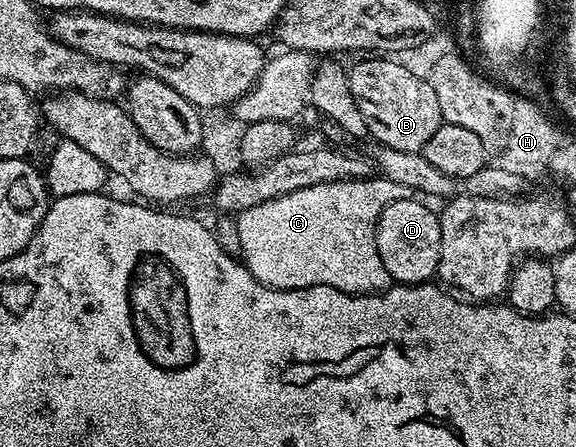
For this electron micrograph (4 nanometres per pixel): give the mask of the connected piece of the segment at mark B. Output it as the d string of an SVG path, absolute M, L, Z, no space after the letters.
M365 56L362 62L348 67L351 96L355 96L355 104L359 104L359 112L363 112L363 120L367 120L368 137L374 143L387 148L399 148L399 152L420 152L431 140L435 128L442 126L442 116L439 110L438 97L431 88L428 77L416 74L397 62L392 62L389 56Z

